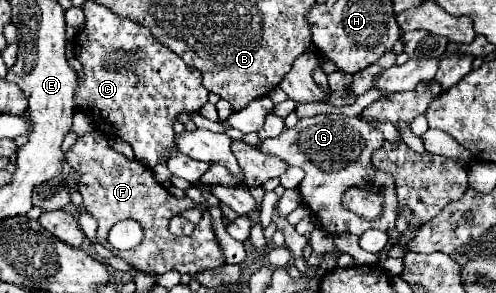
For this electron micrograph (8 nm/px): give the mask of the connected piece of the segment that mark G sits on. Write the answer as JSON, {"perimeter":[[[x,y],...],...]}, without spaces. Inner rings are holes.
{"perimeter":[[[319,114],[313,118],[299,120],[299,124],[295,128],[285,130],[277,138],[263,140],[261,150],[265,154],[279,156],[289,166],[299,166],[305,170],[305,177],[298,189],[303,196],[305,206],[309,206],[313,216],[317,216],[317,220],[321,222],[321,228],[325,232],[329,232],[329,234],[346,232],[361,236],[369,229],[387,232],[387,230],[395,228],[395,220],[397,220],[397,198],[395,198],[397,194],[393,190],[393,180],[385,172],[381,172],[381,176],[387,186],[385,186],[385,194],[383,194],[385,196],[383,210],[377,220],[369,222],[369,220],[357,216],[355,212],[345,210],[345,206],[341,202],[341,196],[347,188],[361,188],[361,178],[365,174],[377,174],[373,170],[373,166],[369,166],[369,158],[371,158],[373,150],[377,150],[377,146],[381,146],[383,140],[385,140],[383,134],[361,118],[351,118],[351,116],[341,116],[341,114]]]}

